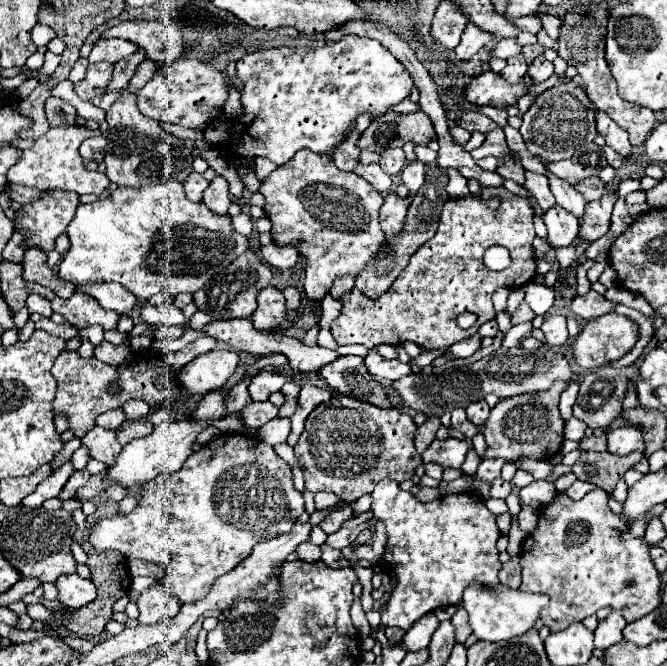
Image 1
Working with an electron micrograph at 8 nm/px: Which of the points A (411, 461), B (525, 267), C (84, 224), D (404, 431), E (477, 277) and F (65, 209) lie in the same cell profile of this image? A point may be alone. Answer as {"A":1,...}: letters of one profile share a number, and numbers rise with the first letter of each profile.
{"A":1,"B":2,"C":3,"D":1,"E":2,"F":4}

